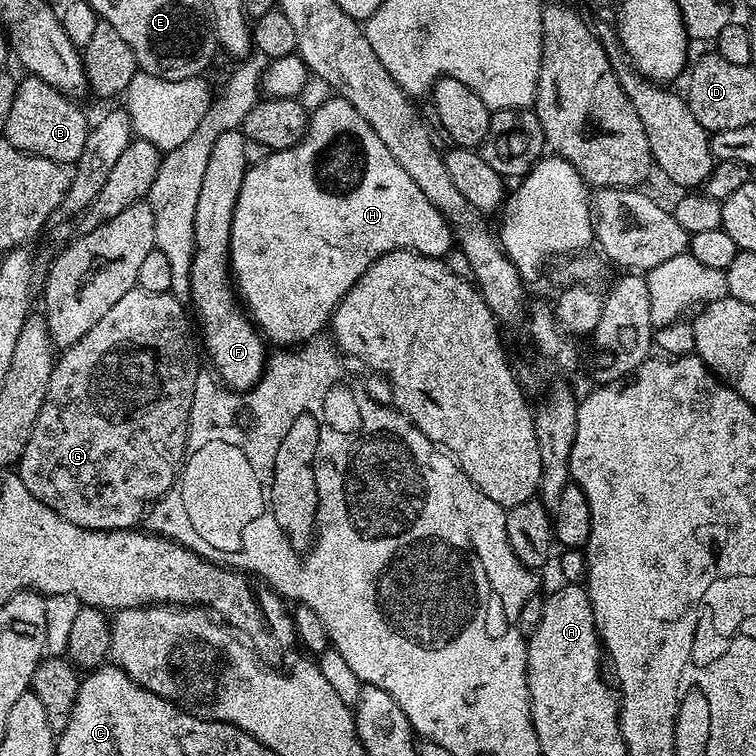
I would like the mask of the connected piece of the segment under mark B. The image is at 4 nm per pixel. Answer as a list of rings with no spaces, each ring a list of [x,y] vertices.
[[[31,74],[25,75],[16,86],[16,97],[10,109],[8,121],[2,129],[3,139],[13,144],[19,152],[31,152],[33,156],[45,156],[50,160],[57,160],[59,164],[75,165],[76,159],[82,154],[82,146],[86,146],[86,138],[90,131],[90,121],[75,108],[63,93],[42,82]]]

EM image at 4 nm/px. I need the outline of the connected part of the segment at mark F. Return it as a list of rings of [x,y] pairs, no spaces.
[[[243,131],[223,132],[210,150],[206,172],[202,177],[197,209],[194,210],[193,254],[189,268],[190,304],[196,307],[196,316],[204,327],[204,348],[216,367],[215,375],[232,390],[255,388],[266,371],[265,337],[256,333],[257,325],[250,319],[247,311],[244,313],[236,305],[237,297],[234,292],[232,297],[232,292],[228,289],[232,219],[244,175],[248,173],[249,167]]]

